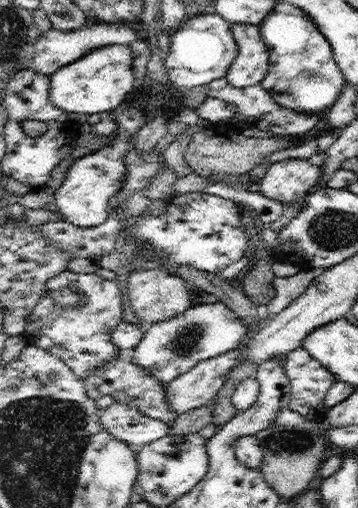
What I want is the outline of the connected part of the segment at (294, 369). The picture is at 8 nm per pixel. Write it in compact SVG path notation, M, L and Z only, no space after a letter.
M302 347L283 357L291 382L290 408L308 420L321 420L327 408L324 396L335 381L333 373Z

